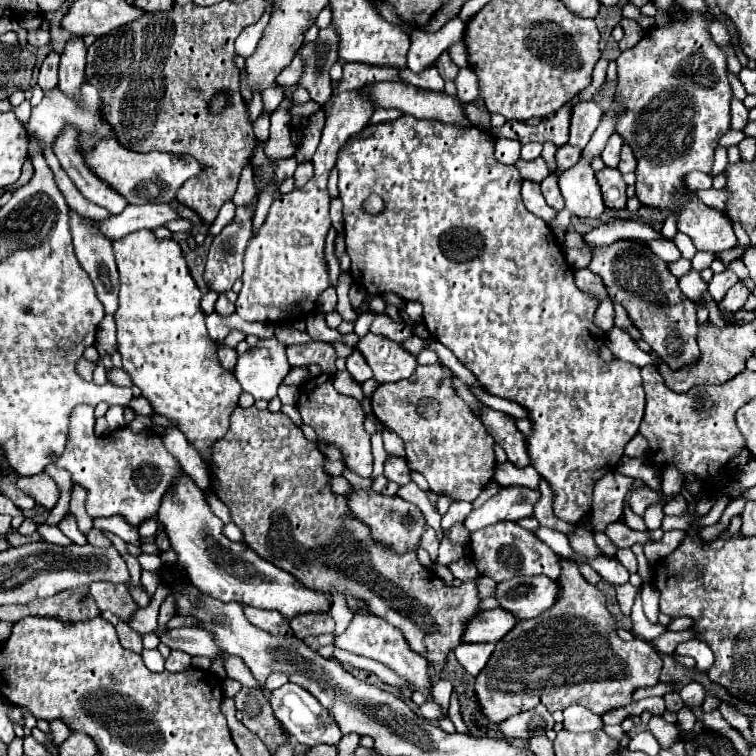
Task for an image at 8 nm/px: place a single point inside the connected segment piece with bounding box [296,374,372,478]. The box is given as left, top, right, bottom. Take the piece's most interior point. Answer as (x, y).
(337, 419)

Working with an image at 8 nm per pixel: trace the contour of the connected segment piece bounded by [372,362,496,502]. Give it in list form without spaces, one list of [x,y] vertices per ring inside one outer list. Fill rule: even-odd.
[[[440,362],[430,366],[418,366],[416,372],[406,380],[394,384],[380,384],[372,394],[372,412],[388,430],[396,432],[404,440],[408,466],[428,480],[430,490],[438,494],[452,494],[454,500],[472,502],[494,476],[494,440],[484,428],[484,424],[472,414],[470,406],[456,394],[452,378],[452,370]]]

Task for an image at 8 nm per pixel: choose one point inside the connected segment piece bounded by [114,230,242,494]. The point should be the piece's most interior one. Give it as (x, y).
(162, 337)

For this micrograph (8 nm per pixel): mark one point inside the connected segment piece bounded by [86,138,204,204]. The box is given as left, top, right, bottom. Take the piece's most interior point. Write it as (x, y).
(155, 176)

